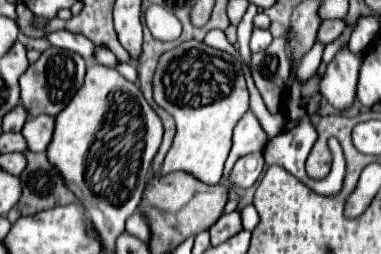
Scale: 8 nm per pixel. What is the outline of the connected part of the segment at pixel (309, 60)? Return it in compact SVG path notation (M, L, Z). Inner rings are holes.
M316 42L316 44L312 46L312 50L302 56L300 66L298 66L298 70L296 70L296 76L302 78L302 80L310 78L310 76L318 70L318 66L320 66L320 62L322 62L322 52L324 52L324 46L322 46L320 42Z

